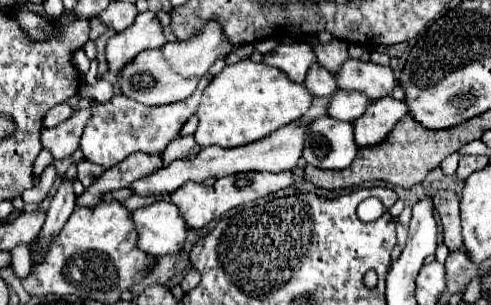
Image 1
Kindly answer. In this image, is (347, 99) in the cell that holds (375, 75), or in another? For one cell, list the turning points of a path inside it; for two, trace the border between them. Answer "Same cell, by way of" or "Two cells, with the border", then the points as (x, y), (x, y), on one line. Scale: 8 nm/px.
Two cells, with the border (337, 89), (355, 90), (356, 92), (361, 92), (362, 94), (365, 94), (371, 101)

